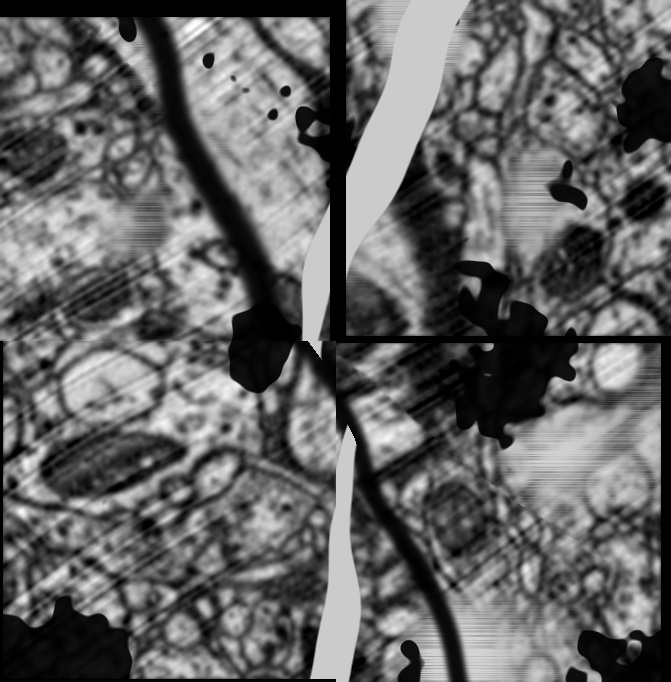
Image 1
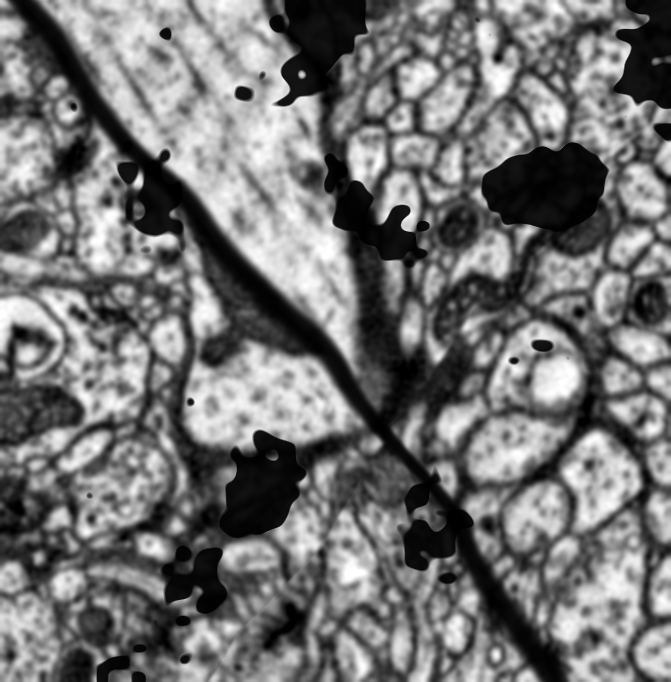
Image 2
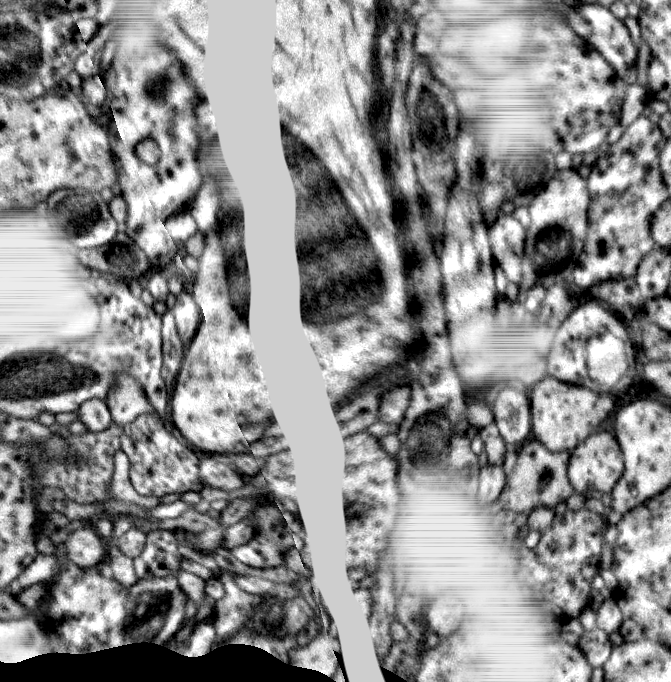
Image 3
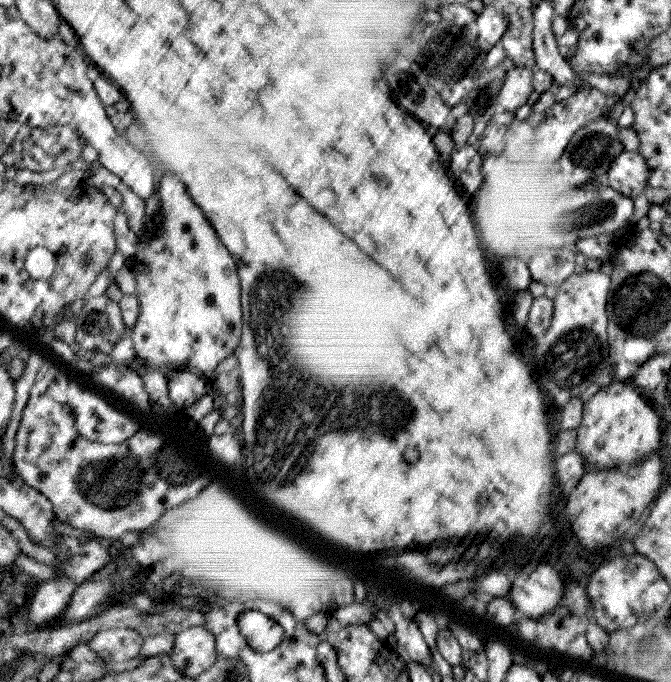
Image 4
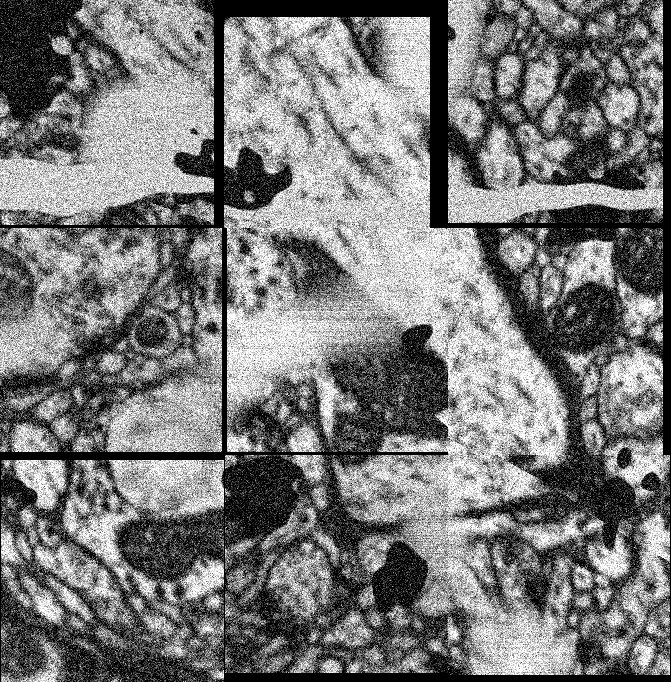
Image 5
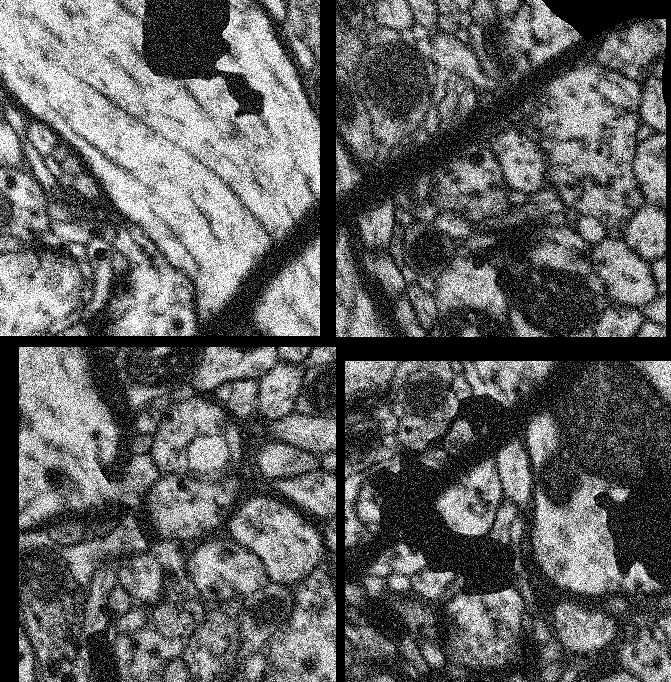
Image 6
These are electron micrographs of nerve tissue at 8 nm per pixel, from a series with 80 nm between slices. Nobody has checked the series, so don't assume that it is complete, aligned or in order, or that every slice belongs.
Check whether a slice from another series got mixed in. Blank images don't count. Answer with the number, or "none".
none

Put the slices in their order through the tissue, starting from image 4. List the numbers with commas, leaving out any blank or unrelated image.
4, 5, 6, 2, 1, 3

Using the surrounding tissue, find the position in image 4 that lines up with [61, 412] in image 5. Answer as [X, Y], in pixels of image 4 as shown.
[23, 356]

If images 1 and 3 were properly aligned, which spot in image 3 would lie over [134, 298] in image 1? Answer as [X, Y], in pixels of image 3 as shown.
[100, 216]

